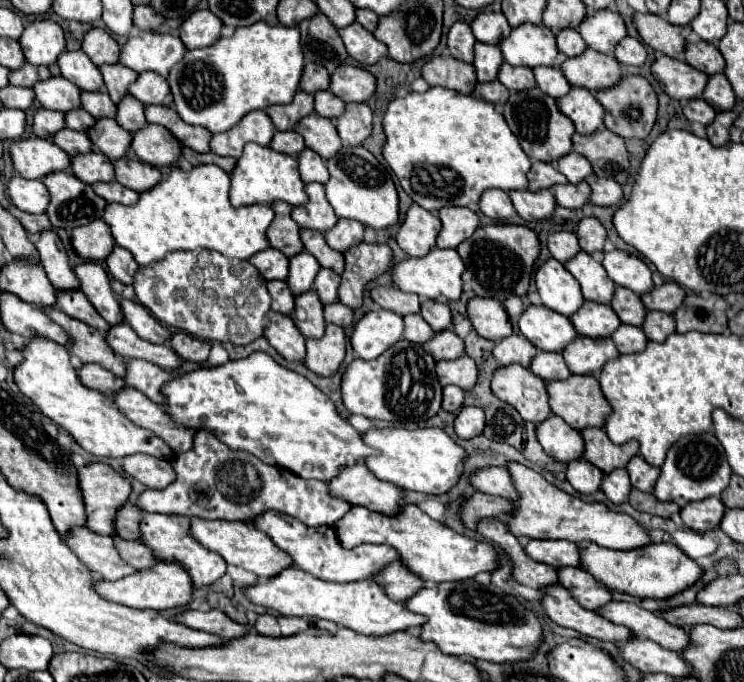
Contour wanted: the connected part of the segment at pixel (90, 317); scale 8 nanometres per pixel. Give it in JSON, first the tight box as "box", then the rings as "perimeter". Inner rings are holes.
{"box":[56,291,110,335],"perimeter":[[[58,291],[56,295],[58,295],[56,307],[60,311],[70,315],[72,319],[88,323],[90,327],[94,327],[94,329],[98,329],[100,333],[106,335],[110,325],[104,323],[104,319],[100,319],[98,311],[92,307],[92,303],[86,299],[86,295],[82,291]]]}

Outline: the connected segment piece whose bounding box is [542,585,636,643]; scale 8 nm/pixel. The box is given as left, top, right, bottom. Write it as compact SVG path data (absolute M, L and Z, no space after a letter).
M560 585L548 587L548 591L544 591L542 605L554 623L574 629L586 637L594 637L600 641L612 641L612 643L622 643L622 641L636 637L628 627L616 625L616 623L608 621L606 617L598 615L596 611L584 609Z

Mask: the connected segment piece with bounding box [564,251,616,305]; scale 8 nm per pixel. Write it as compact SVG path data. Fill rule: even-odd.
M580 251L574 259L566 261L564 267L580 283L580 289L582 289L584 299L610 305L616 285L612 283L612 279L608 277L608 273L606 273L606 269L602 267L600 261L596 261L586 251Z

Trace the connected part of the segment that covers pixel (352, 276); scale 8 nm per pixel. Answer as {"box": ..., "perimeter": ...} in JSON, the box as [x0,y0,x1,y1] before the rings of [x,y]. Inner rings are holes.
{"box":[338,243,392,309],"perimeter":[[[358,243],[344,251],[346,267],[338,289],[338,301],[356,309],[362,305],[364,285],[374,281],[392,265],[392,249],[388,245]]]}

